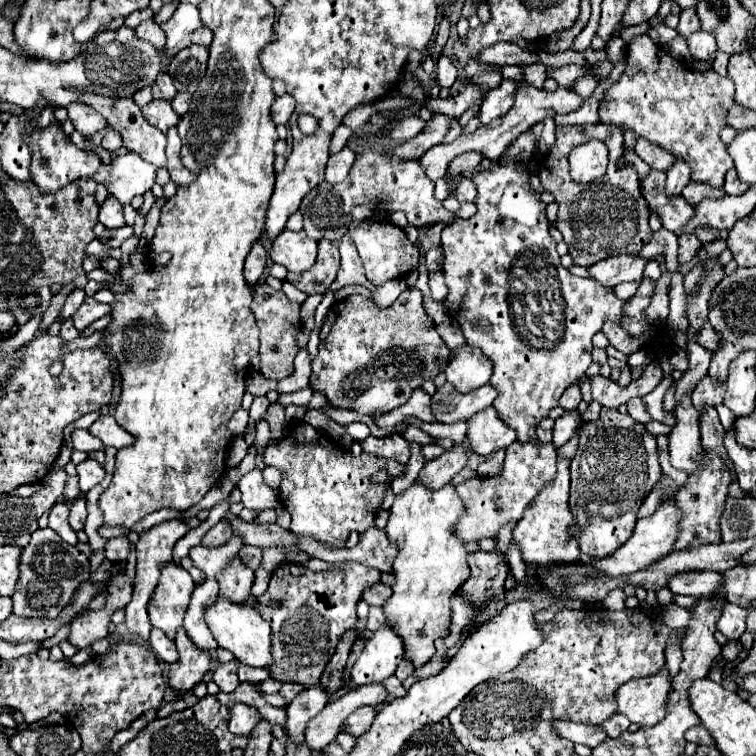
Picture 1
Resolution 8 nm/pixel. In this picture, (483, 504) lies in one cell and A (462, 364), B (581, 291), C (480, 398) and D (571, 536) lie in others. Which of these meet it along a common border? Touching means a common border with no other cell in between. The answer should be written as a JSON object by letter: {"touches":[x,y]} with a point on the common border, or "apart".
{"A":"apart","B":{"touches":[526,442]},"C":"apart","D":{"touches":[541,489]}}

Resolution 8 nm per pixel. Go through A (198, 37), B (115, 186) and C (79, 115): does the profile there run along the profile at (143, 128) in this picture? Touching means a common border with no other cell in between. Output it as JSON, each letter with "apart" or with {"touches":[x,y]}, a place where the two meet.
{"A":"apart","B":{"touches":[142,158]},"C":{"touches":[95,111]}}

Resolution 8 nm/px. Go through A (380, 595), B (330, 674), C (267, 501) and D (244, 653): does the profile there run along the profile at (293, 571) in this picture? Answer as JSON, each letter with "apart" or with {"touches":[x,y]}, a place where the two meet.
{"A":{"touches":[367,586]},"B":{"touches":[334,652]},"C":"apart","D":{"touches":[270,633]}}

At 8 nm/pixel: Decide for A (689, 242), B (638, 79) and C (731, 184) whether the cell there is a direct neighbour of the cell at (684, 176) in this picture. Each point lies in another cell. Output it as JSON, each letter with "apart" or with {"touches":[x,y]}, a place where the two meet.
{"A":"apart","B":{"touches":[688,165]},"C":"apart"}

